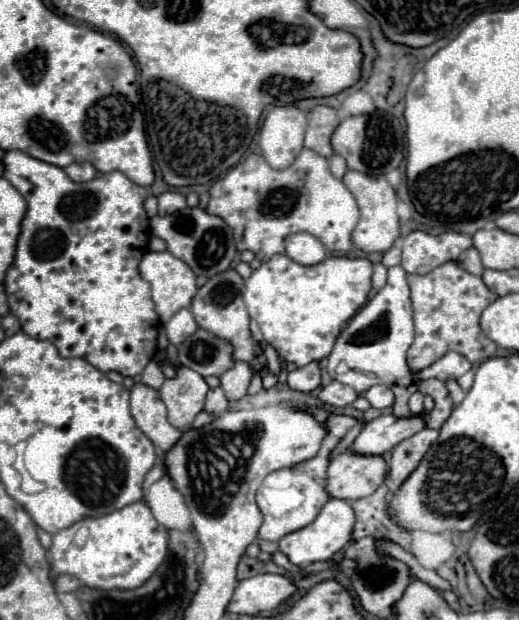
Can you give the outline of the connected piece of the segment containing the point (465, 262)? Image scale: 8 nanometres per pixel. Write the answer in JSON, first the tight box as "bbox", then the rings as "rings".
{"bbox":[458,248,484,276],"rings":[[[474,248],[464,250],[464,252],[458,256],[458,264],[460,264],[466,272],[476,274],[476,276],[480,276],[480,274],[484,272],[484,266],[482,266],[482,262],[480,262],[480,256],[478,256],[478,252],[476,252]]]}

